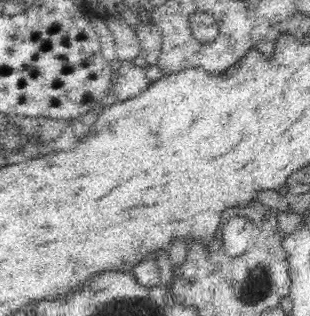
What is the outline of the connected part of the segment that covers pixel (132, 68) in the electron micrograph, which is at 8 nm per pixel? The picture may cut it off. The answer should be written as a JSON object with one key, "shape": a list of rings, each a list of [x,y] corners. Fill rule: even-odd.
{"shape":[[[120,62],[120,66],[113,76],[111,93],[122,101],[140,95],[150,84],[146,68],[136,66],[134,62]]]}

